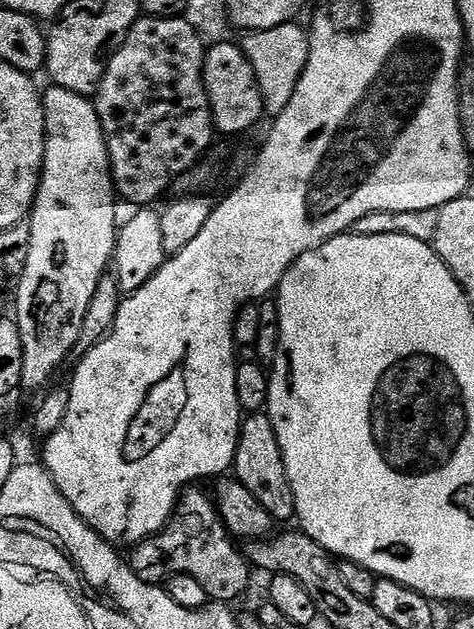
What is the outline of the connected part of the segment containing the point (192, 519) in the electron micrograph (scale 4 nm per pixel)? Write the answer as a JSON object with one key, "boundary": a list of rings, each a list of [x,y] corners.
{"boundary":[[[202,487],[182,490],[174,512],[163,524],[167,525],[131,548],[128,564],[131,571],[149,585],[162,585],[172,573],[192,575],[192,579],[204,587],[211,602],[231,603],[249,587],[252,566],[245,552],[234,546],[235,538],[222,522],[213,496],[198,488]]]}

